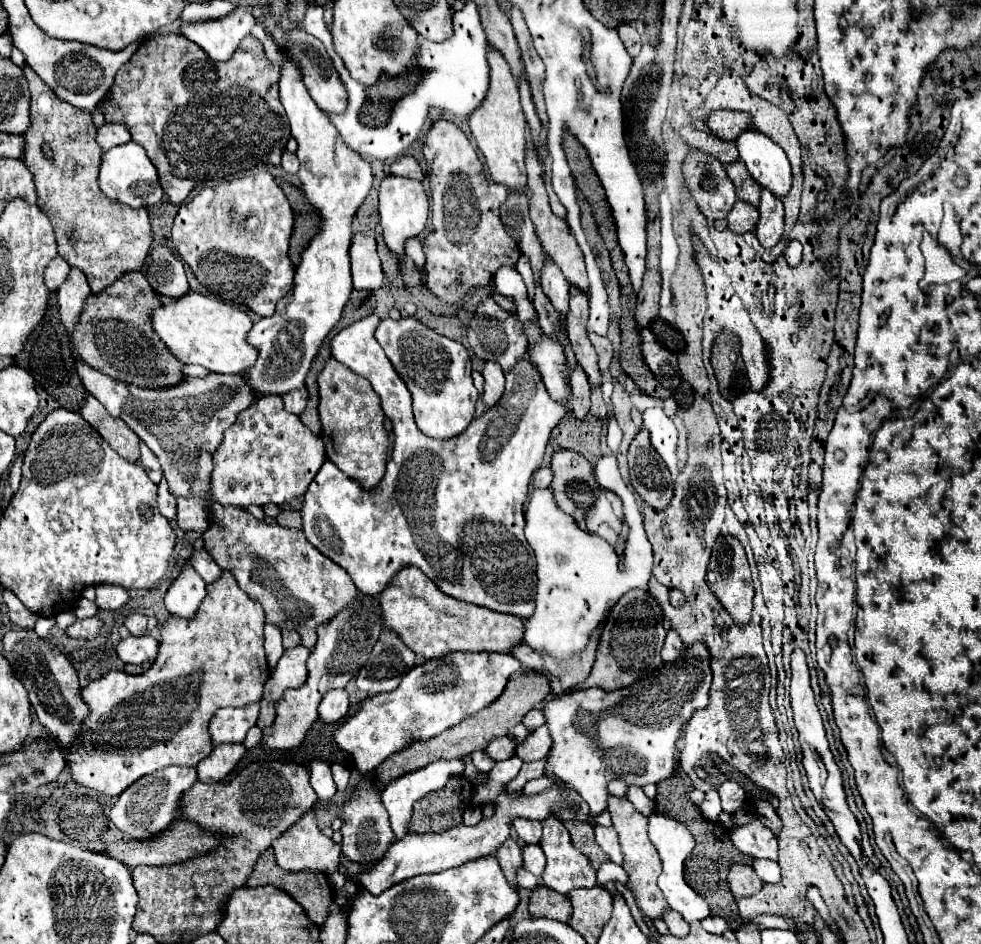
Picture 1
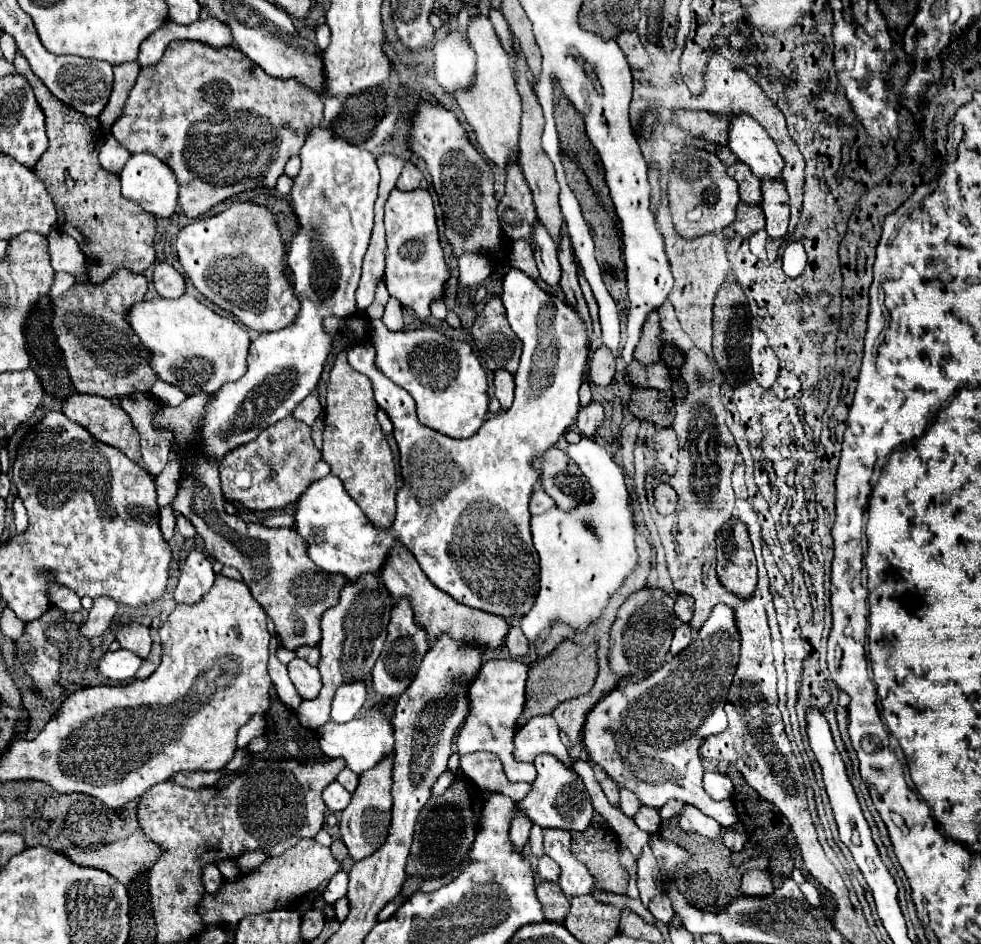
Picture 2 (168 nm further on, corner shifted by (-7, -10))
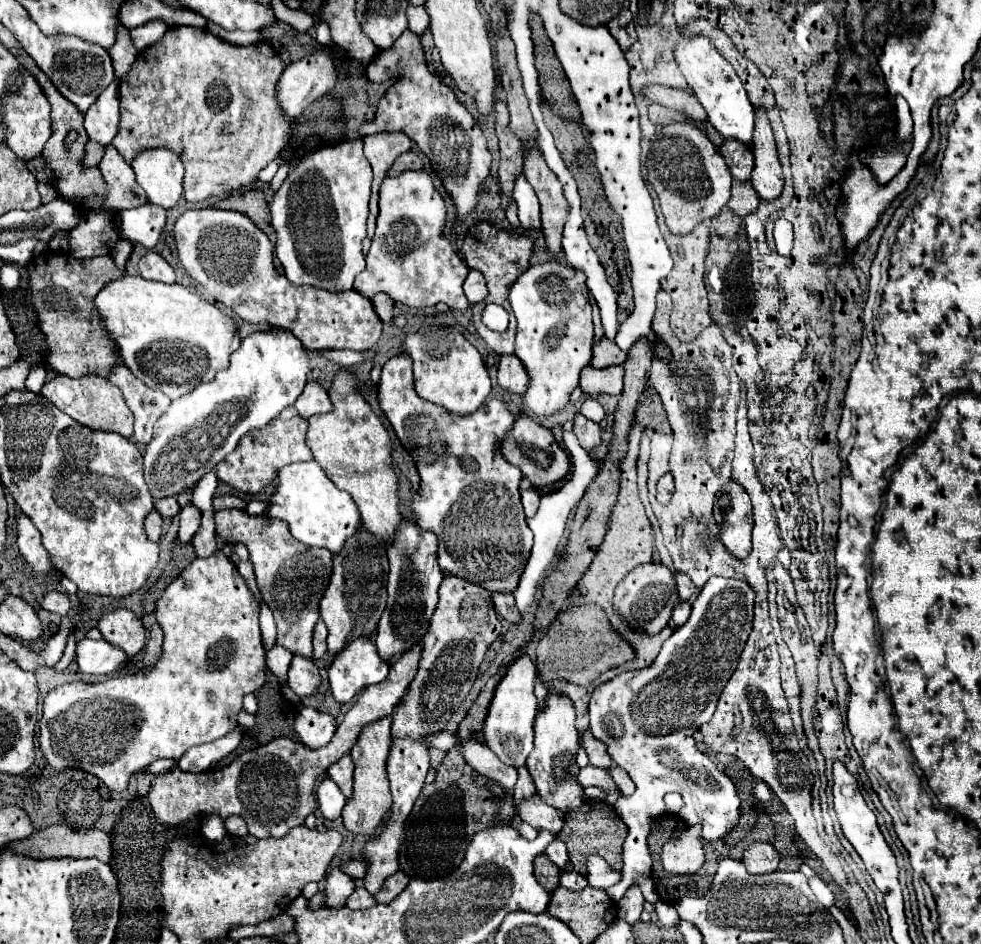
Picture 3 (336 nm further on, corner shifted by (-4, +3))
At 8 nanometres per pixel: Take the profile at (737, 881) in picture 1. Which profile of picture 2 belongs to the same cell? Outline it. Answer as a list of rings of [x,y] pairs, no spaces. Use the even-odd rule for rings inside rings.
[[[748,870],[742,876],[742,894],[746,896],[766,896],[772,890],[774,884],[768,870]]]

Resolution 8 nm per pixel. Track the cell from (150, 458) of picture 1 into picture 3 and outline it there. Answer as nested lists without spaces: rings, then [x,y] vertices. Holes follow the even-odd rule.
[[[125,365],[113,367],[109,381],[121,389],[127,407],[135,415],[135,441],[145,447],[153,437],[153,425],[157,423],[159,415],[167,413],[171,399],[163,391],[145,387],[145,383],[135,379]]]

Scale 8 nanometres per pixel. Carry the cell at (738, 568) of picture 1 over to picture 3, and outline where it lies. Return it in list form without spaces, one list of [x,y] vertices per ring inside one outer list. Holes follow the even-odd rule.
[[[735,481],[723,485],[715,499],[713,517],[721,529],[725,551],[737,559],[747,559],[751,553],[753,513],[749,495]]]

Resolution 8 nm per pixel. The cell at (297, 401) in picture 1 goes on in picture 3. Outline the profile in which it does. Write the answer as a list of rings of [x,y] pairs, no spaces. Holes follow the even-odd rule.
[[[315,381],[307,383],[305,391],[295,401],[295,409],[305,419],[309,419],[311,415],[317,415],[317,413],[327,413],[331,409],[331,403],[329,403],[325,387]]]

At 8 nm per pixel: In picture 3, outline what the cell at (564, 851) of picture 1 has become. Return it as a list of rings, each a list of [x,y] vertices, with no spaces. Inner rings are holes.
[[[539,795],[531,797],[527,803],[523,803],[523,807],[519,809],[519,817],[529,823],[531,827],[539,829],[539,831],[549,831],[553,835],[557,835],[563,827],[563,813],[557,811],[555,807],[543,803],[539,799]]]

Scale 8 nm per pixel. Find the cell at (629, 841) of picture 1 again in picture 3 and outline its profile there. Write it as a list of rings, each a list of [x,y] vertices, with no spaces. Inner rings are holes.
[[[587,729],[585,735],[583,735],[583,747],[585,747],[587,755],[589,755],[589,763],[591,763],[591,765],[601,767],[601,769],[609,769],[609,767],[613,765],[613,761],[611,761],[611,757],[607,755],[603,743],[597,743],[597,739],[589,733],[589,729]]]

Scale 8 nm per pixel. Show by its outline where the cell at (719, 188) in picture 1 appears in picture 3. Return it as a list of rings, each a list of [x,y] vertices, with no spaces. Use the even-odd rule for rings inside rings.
[[[673,123],[663,127],[651,141],[647,155],[647,179],[657,191],[661,211],[671,233],[687,233],[697,223],[713,219],[727,205],[731,197],[731,173],[719,149],[707,135],[691,123]]]

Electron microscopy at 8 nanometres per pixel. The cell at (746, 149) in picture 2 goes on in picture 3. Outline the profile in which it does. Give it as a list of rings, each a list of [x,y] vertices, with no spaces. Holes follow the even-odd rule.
[[[681,37],[681,41],[675,47],[675,61],[679,63],[681,73],[685,75],[693,93],[705,107],[711,125],[725,139],[737,139],[745,145],[751,145],[755,129],[755,107],[747,99],[741,79],[733,71],[733,67],[715,51],[711,41],[705,37],[693,37],[693,39]]]

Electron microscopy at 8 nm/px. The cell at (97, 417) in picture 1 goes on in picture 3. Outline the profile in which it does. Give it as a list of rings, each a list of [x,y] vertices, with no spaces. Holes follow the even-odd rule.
[[[57,375],[53,381],[45,383],[41,395],[47,397],[57,409],[73,417],[77,423],[99,429],[99,431],[115,431],[121,433],[125,439],[133,437],[133,415],[121,395],[121,391],[105,377],[99,375],[85,375],[79,379],[71,379],[67,375]]]

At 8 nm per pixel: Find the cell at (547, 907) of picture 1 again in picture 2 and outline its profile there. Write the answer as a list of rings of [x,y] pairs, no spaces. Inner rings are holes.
[[[540,882],[536,892],[538,892],[538,900],[542,902],[546,920],[564,922],[566,914],[570,912],[570,900],[562,894],[562,888],[558,888],[556,882]]]

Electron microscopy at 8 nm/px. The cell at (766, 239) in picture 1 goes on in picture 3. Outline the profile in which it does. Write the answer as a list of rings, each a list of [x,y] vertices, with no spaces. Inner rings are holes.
[[[757,111],[753,155],[755,155],[755,167],[753,167],[751,183],[755,191],[759,193],[761,201],[769,201],[769,203],[777,201],[783,191],[783,175],[773,141],[773,131],[763,111]]]

